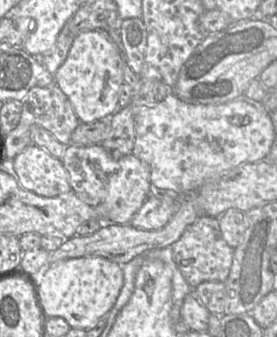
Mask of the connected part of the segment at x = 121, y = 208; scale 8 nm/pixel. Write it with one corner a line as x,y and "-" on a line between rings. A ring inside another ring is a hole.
101,144
68,145
61,161
72,191
91,206
106,205
109,223
129,224
154,191
148,165
133,154
114,159

